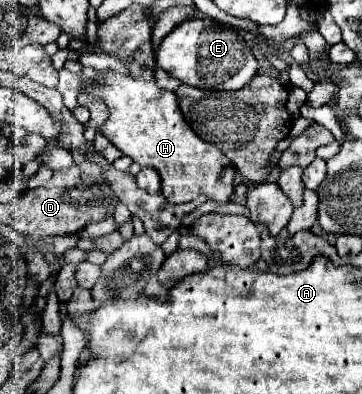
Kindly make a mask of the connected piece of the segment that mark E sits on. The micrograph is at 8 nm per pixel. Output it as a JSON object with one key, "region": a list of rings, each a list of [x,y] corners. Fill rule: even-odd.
{"region":[[[185,19],[183,23],[179,23],[171,33],[167,33],[159,45],[159,49],[155,51],[155,59],[157,65],[167,71],[171,77],[179,79],[185,85],[191,87],[201,87],[201,89],[241,89],[245,87],[255,75],[257,75],[257,59],[251,51],[251,47],[245,43],[245,39],[231,27],[225,25],[217,25],[211,19]]]}

